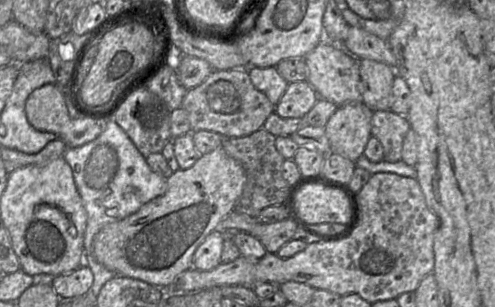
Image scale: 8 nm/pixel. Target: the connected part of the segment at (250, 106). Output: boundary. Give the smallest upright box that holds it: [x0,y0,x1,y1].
[181,69,275,138]

